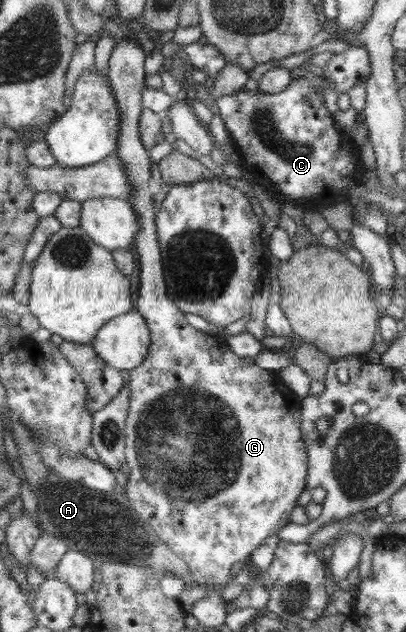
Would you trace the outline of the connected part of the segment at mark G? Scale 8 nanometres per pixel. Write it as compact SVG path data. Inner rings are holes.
M122 36L121 40L114 44L111 56L108 62L108 76L114 89L115 105L118 105L118 147L115 155L119 162L123 162L125 174L128 182L132 187L130 196L126 199L130 202L131 207L138 217L138 232L134 237L132 252L134 254L136 265L139 266L139 289L137 291L137 300L135 301L135 311L144 317L146 325L150 330L149 351L146 353L145 360L137 368L128 372L127 390L129 390L129 405L124 421L124 465L129 468L129 481L125 485L125 493L127 499L131 503L133 512L141 518L153 531L155 535L177 556L179 556L187 566L190 576L195 584L216 589L219 585L229 582L229 569L233 563L241 563L245 559L249 559L250 553L255 547L261 545L269 535L276 534L281 527L289 523L288 517L294 507L297 505L299 494L305 489L306 482L306 450L305 443L300 433L300 415L301 415L301 398L294 395L281 382L277 373L269 370L260 369L255 365L252 358L239 357L235 355L229 346L221 340L217 340L209 333L203 333L195 330L189 324L177 309L177 306L167 299L165 282L162 276L162 267L160 264L160 251L157 243L155 231L155 206L149 197L147 190L147 179L149 179L150 165L146 149L142 146L138 136L138 117L140 110L143 108L142 90L144 87L143 73L143 49L133 42L131 38Z

